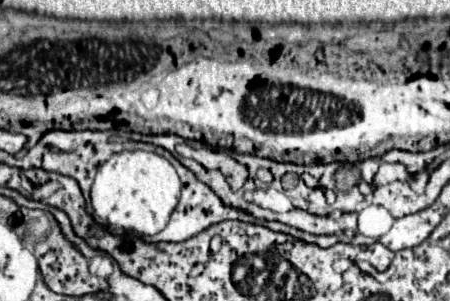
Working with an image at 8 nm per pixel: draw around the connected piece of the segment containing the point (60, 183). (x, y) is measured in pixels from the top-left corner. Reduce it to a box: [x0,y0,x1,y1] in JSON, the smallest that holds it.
[47,174,87,220]

